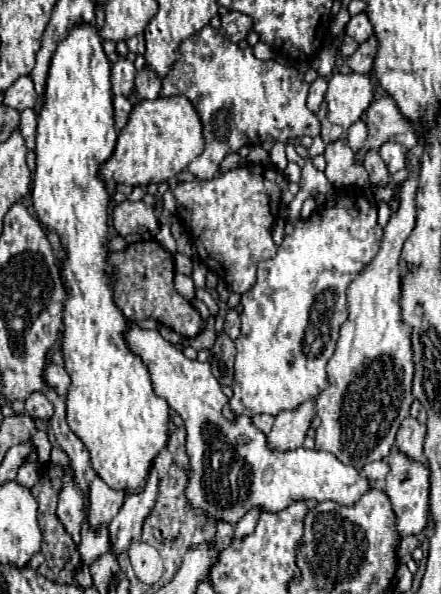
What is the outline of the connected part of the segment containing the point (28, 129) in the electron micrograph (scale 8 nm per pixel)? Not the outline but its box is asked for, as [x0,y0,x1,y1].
[20,109,36,149]

